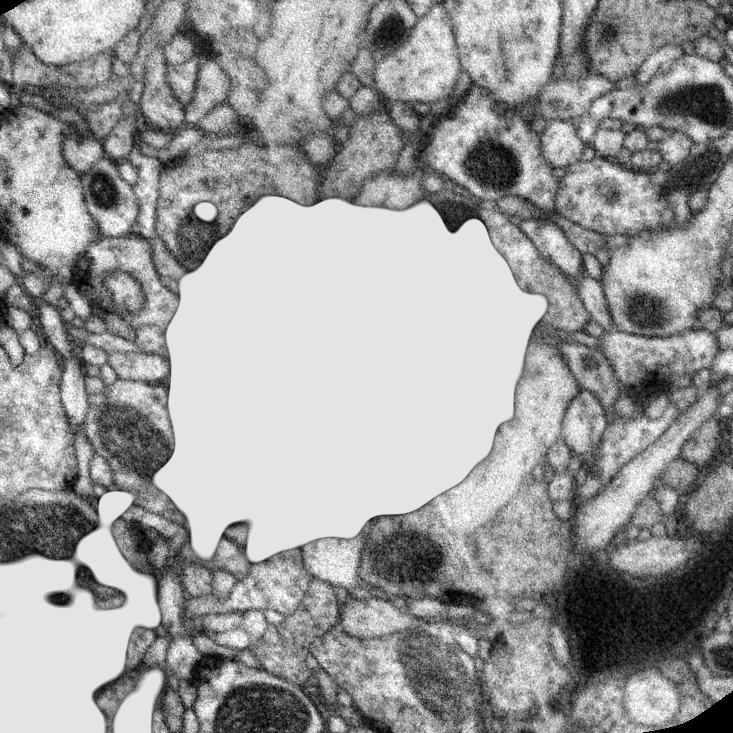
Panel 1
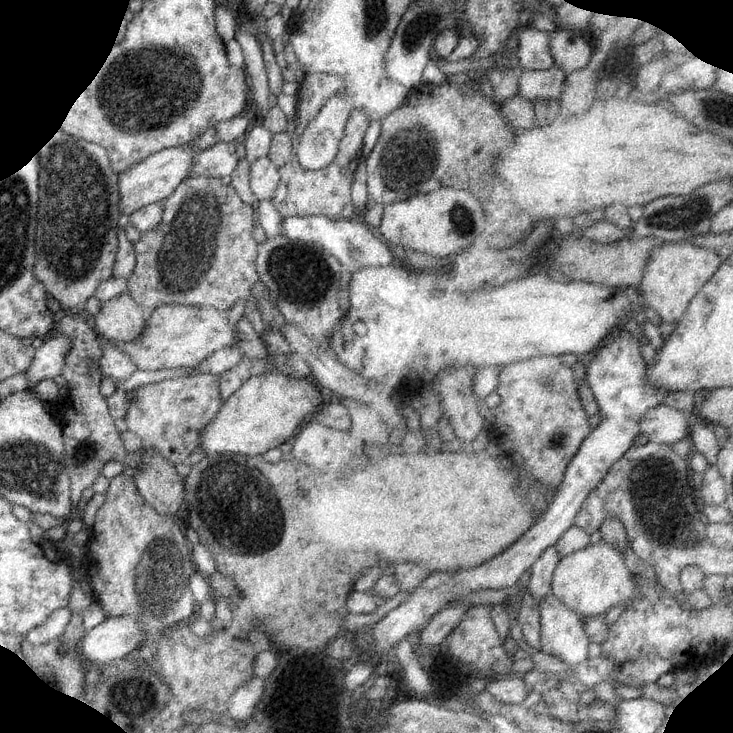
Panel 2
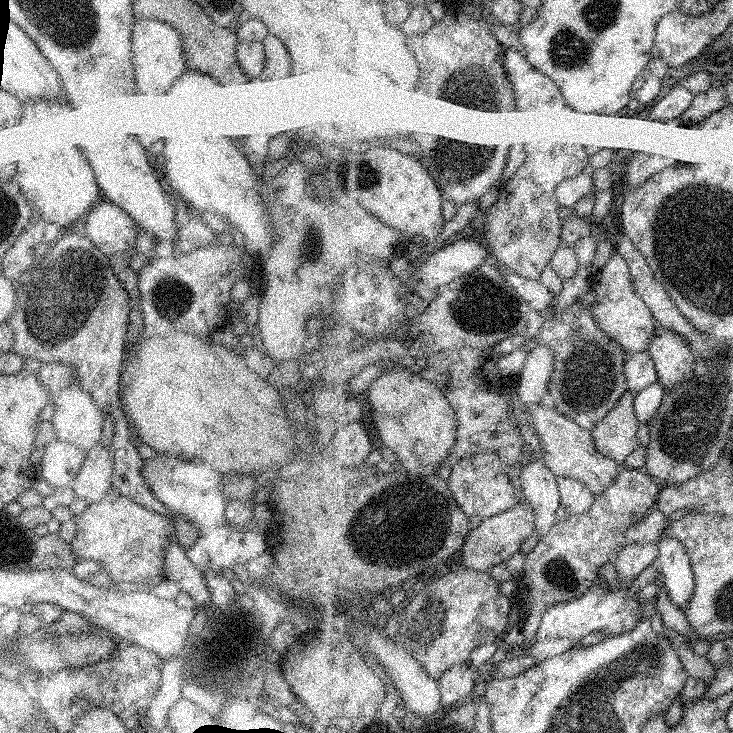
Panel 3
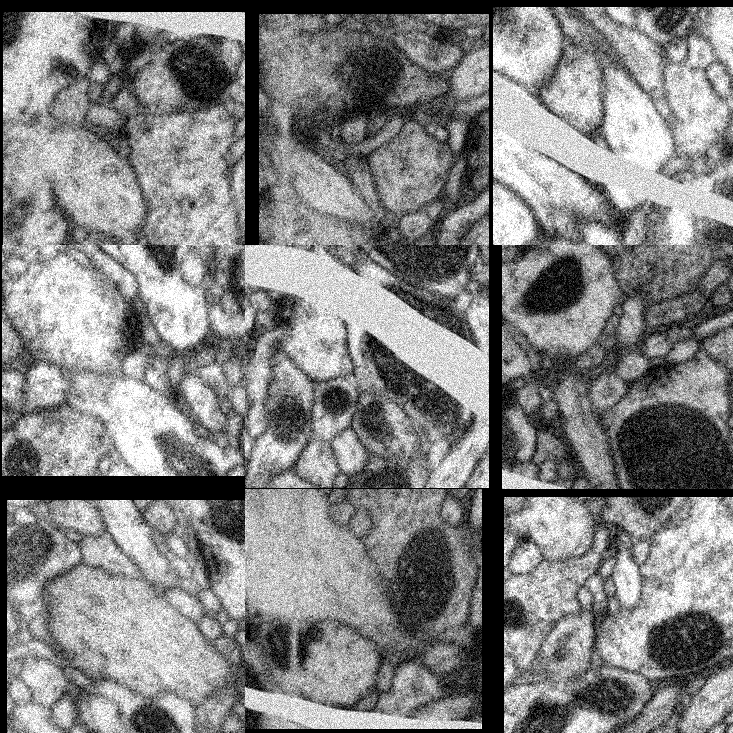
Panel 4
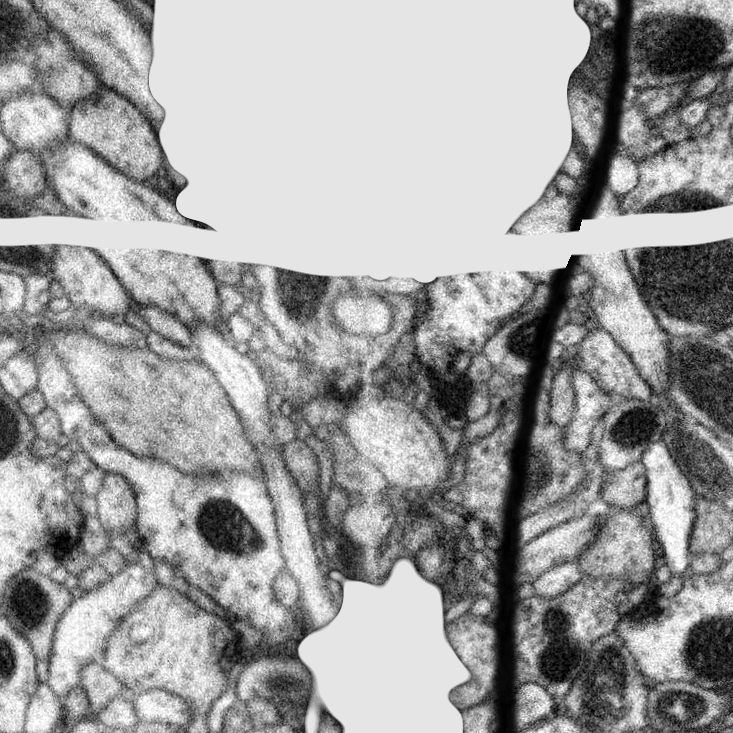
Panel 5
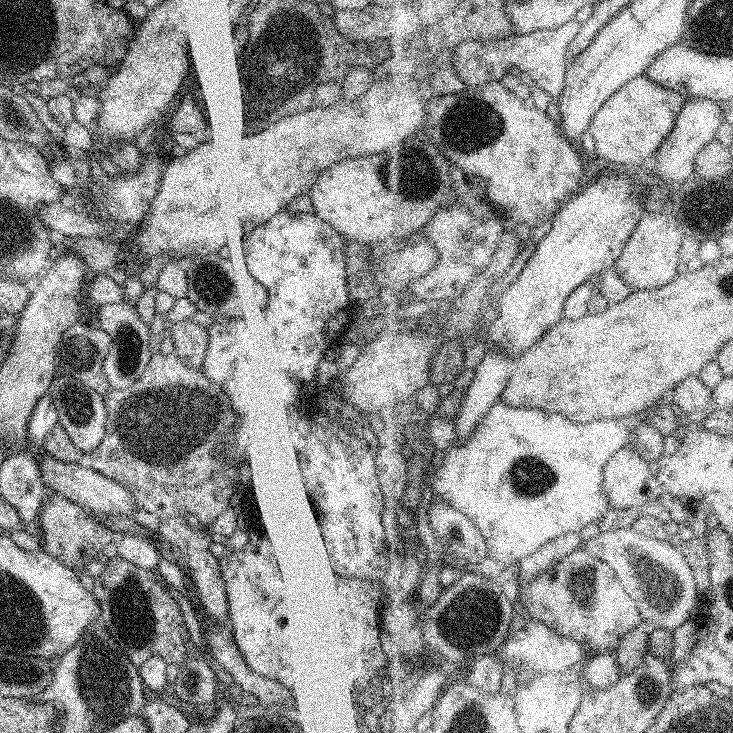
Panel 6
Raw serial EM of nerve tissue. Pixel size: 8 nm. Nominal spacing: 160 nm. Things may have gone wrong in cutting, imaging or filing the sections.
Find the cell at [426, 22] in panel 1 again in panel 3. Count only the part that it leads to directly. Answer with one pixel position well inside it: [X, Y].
[158, 63]

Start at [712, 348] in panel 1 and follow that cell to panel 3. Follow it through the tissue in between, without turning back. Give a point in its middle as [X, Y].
[60, 462]

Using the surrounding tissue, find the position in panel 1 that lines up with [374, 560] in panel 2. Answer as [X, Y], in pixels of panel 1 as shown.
[519, 468]

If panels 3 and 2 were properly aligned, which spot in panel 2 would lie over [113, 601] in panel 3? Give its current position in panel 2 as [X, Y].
[428, 724]

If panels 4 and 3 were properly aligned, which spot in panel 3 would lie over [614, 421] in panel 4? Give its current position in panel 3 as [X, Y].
[649, 202]

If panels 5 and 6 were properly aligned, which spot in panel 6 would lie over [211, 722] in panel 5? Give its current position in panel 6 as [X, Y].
[539, 667]

